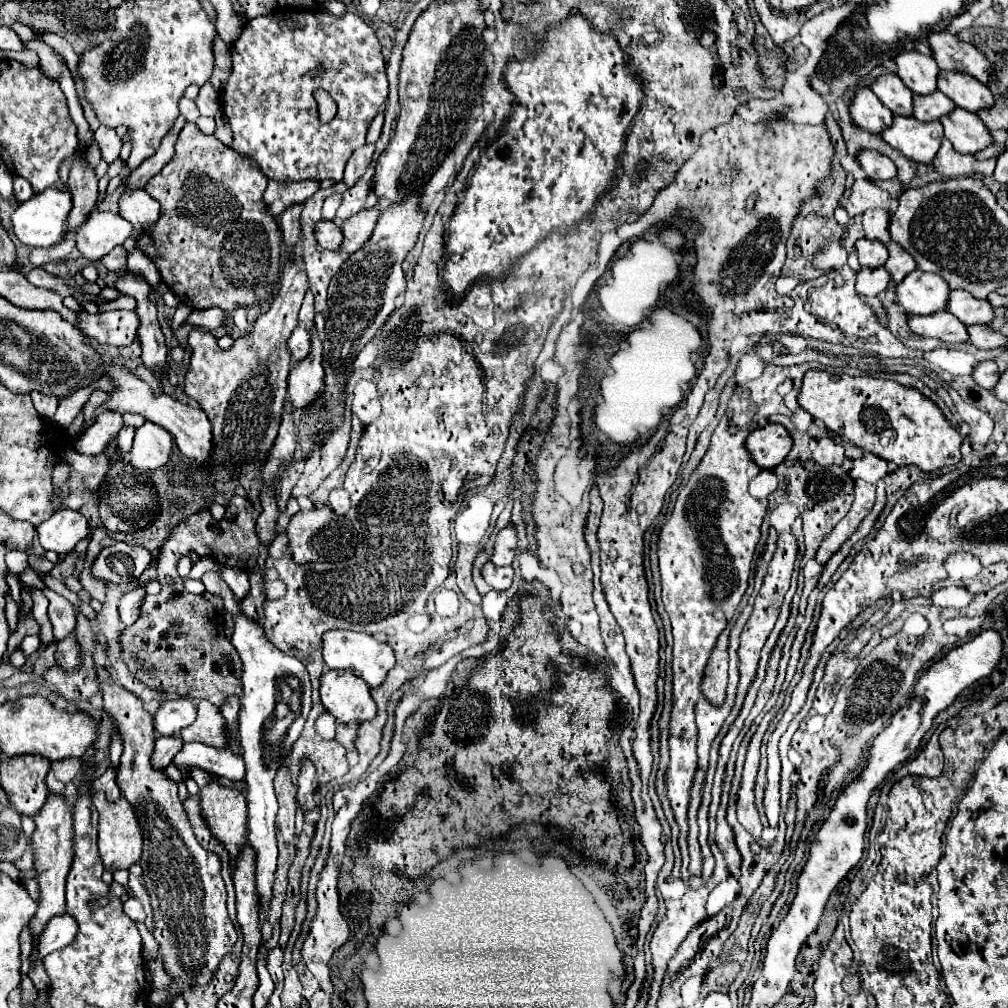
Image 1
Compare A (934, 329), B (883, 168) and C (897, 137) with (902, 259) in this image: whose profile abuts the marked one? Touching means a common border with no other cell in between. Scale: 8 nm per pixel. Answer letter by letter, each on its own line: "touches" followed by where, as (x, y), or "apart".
A: apart
B: apart
C: apart

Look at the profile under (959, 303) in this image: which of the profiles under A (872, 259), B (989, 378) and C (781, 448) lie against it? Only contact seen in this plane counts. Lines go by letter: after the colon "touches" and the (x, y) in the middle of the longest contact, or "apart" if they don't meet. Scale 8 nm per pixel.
A: apart
B: apart
C: apart

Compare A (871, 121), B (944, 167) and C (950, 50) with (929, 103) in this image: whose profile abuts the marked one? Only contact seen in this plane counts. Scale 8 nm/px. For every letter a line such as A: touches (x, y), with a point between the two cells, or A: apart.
A: apart
B: apart
C: apart

